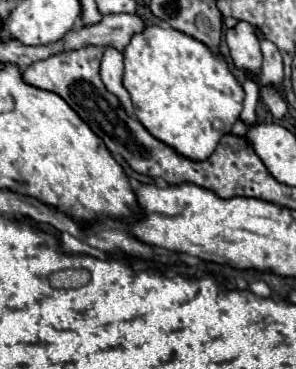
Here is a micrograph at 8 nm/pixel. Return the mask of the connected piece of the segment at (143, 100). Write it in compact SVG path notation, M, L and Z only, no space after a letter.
M158 25L146 27L142 33L136 33L130 41L130 45L124 51L124 89L130 93L136 119L162 143L172 147L178 155L192 159L192 161L204 161L212 151L216 149L222 135L230 133L234 123L240 119L242 111L242 99L244 89L236 81L236 77L230 73L224 59L210 53L210 49L176 31L176 29L164 29Z

